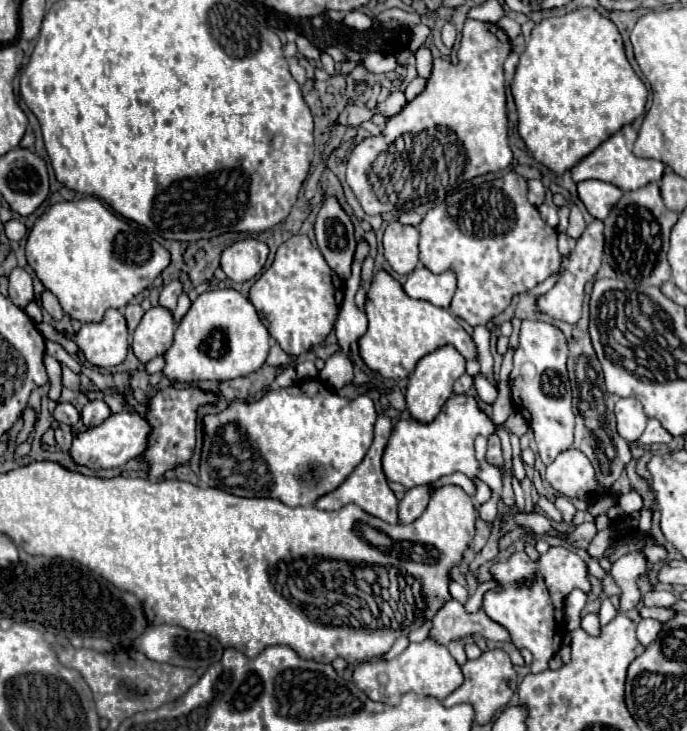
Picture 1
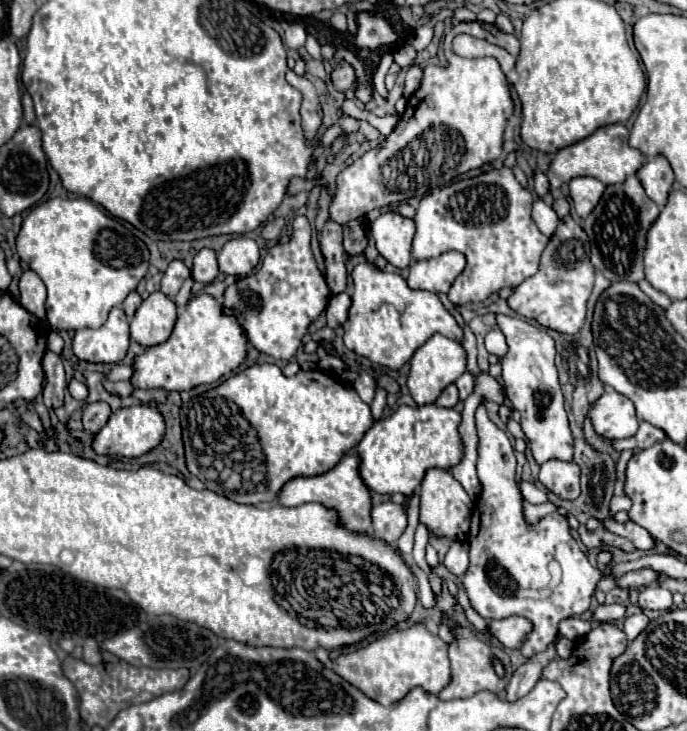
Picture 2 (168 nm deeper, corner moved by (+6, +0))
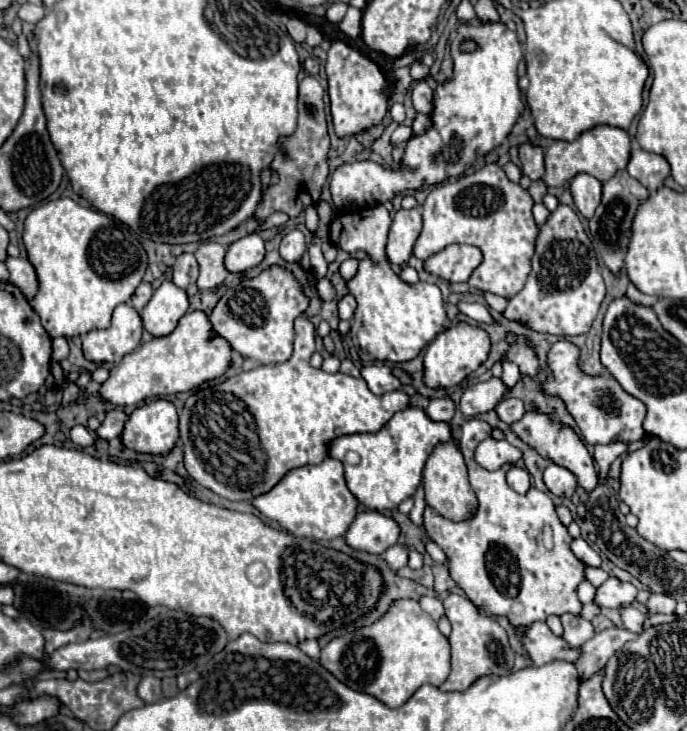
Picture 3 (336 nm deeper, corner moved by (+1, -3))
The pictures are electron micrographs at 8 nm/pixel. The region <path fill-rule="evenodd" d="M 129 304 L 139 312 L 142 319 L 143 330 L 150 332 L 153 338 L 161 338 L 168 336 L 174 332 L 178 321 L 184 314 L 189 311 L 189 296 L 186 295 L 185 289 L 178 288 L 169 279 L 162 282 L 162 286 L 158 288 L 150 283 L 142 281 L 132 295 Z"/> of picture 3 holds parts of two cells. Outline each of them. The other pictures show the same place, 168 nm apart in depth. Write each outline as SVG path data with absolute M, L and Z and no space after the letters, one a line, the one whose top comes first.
M169 279L162 282L162 286L154 288L153 296L146 307L139 312L142 319L143 330L150 332L153 338L161 338L161 336L168 336L174 332L178 321L184 314L189 311L189 296L186 295L185 289L178 288Z
M142 281L136 288L131 300L129 300L129 304L138 312L142 312L148 301L152 299L154 288L153 284Z

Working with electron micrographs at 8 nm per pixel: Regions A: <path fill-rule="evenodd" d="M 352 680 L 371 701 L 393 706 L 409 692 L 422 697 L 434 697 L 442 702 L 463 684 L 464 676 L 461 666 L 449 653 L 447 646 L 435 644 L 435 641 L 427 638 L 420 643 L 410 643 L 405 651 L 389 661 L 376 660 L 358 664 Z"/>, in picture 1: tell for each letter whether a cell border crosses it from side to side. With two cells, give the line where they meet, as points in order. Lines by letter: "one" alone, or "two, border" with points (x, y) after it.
A: one

